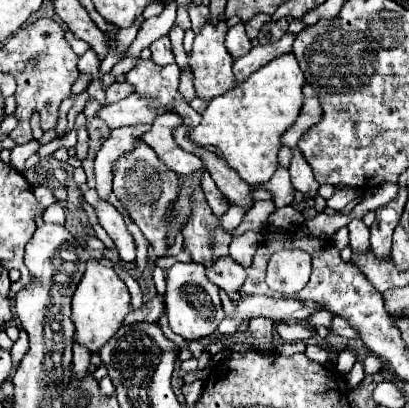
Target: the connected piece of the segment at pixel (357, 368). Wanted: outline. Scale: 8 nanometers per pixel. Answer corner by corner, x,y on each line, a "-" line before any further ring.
357,360
357,362
353,364
353,368
351,368
351,372
349,372
349,374
345,374
345,382
347,382
347,386
349,386
349,388
355,388
363,378
365,378
363,364

